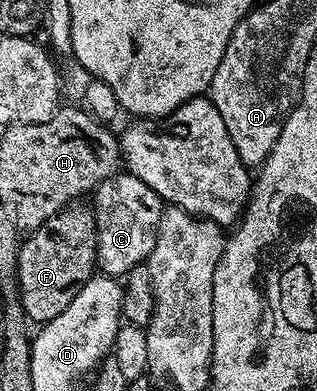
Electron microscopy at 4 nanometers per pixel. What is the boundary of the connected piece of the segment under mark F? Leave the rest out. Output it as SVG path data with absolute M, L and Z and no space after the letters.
M76 208L60 211L21 243L16 274L19 276L21 302L31 323L43 324L58 316L95 273L95 215L91 211L72 209Z

